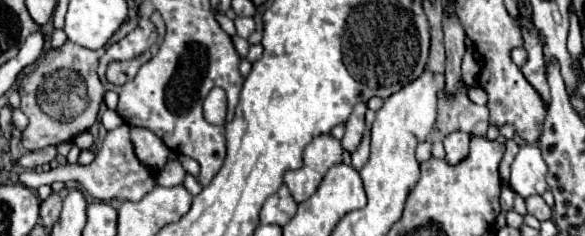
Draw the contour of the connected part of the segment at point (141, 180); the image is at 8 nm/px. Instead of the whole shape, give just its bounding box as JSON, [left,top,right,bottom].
[18,123,156,201]

